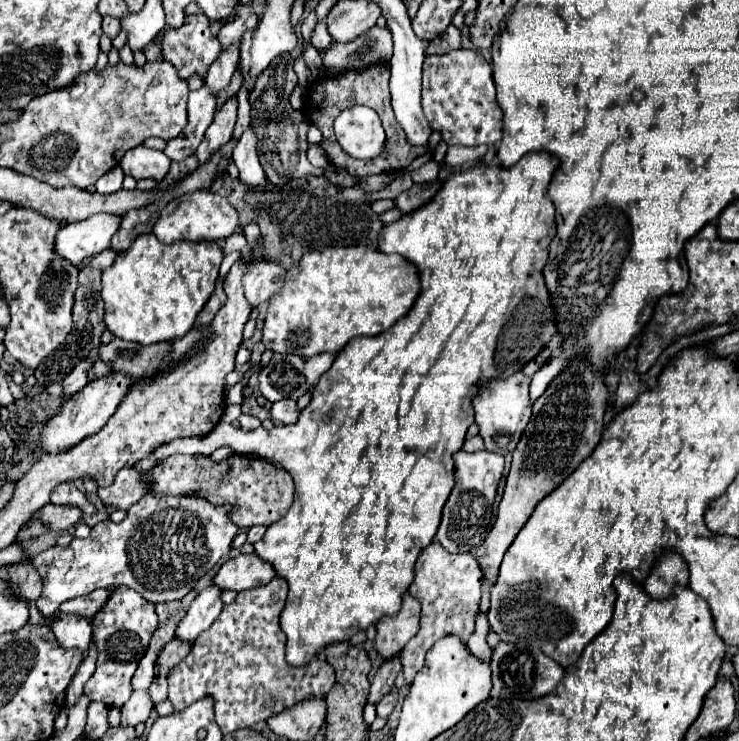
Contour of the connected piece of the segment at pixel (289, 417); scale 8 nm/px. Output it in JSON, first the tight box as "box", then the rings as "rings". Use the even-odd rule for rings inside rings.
{"box":[271,399,299,423],"rings":[[[283,399],[283,401],[277,401],[273,403],[271,407],[271,417],[279,423],[295,423],[297,417],[299,417],[299,407],[297,407],[297,401],[293,399]]]}

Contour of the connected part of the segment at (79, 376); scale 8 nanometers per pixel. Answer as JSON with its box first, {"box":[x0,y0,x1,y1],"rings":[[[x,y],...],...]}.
{"box":[63,359,93,401],"rings":[[[87,359],[81,361],[81,363],[77,363],[73,367],[73,371],[63,379],[63,401],[67,401],[71,395],[79,393],[89,383],[89,379],[87,379],[87,367],[91,367],[91,363],[93,361],[87,361]]]}

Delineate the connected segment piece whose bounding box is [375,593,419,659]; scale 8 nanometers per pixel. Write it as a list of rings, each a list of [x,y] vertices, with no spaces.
[[[405,593],[399,613],[395,617],[385,617],[377,623],[375,649],[383,659],[387,659],[387,655],[395,655],[395,651],[401,651],[405,643],[415,637],[417,629],[419,601],[411,593]]]

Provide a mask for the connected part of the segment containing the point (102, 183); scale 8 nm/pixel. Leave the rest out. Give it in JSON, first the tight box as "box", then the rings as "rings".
{"box":[95,167,123,193],"rings":[[[113,167],[97,181],[95,187],[99,193],[115,193],[117,189],[121,189],[121,183],[123,183],[123,171],[119,171],[119,167]]]}

